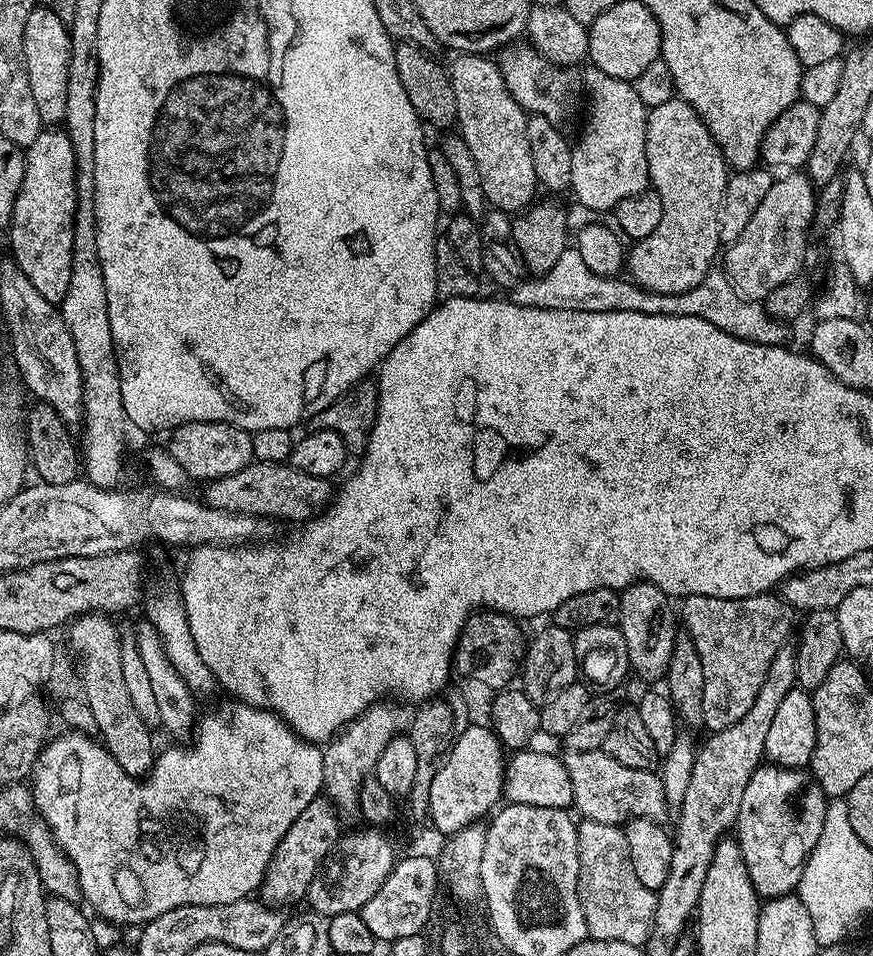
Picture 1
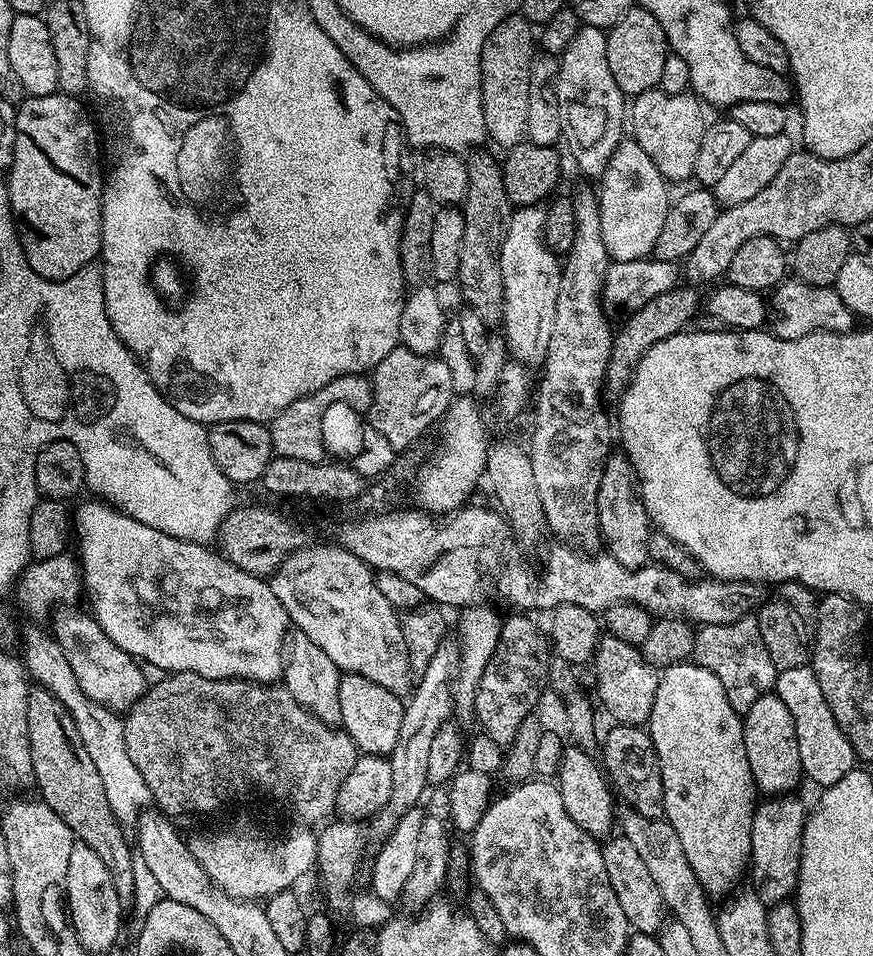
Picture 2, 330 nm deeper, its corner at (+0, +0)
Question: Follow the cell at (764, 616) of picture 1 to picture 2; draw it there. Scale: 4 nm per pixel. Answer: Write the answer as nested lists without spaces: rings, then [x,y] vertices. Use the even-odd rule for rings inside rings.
[[[755,615],[725,624],[705,624],[697,627],[695,634],[691,659],[722,682],[722,690],[726,690],[726,698],[736,712],[748,712],[758,698],[775,689],[778,670],[774,666],[774,658],[770,658],[770,650],[766,650],[766,642],[762,642],[760,621]]]

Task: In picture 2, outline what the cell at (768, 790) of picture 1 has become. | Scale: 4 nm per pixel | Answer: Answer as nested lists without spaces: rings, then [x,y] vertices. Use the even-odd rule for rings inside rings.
[[[769,694],[758,698],[750,710],[743,713],[746,758],[750,758],[750,774],[757,789],[772,798],[780,798],[802,780],[798,758],[798,734],[794,734],[794,718],[782,703],[782,698]]]

